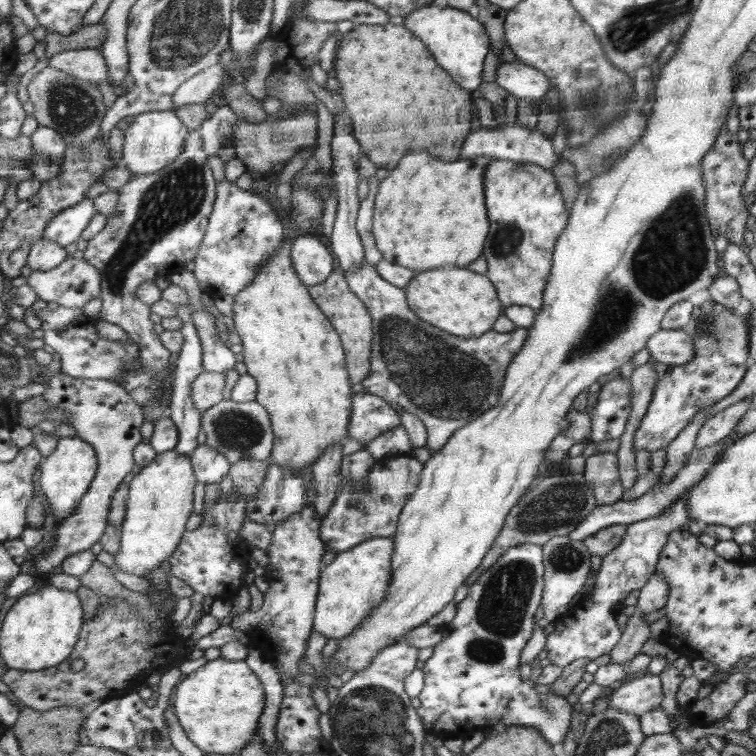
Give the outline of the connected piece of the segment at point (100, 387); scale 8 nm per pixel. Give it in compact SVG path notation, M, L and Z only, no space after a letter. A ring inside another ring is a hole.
M62 372L49 382L44 397L54 406L60 405L70 415L70 425L76 428L78 436L96 447L101 461L97 477L89 493L82 499L77 513L59 521L53 546L46 548L40 555L33 556L37 571L40 574L50 574L74 554L90 550L105 536L115 494L127 478L133 477L132 470L137 464L135 450L142 442L146 442L142 436L142 426L147 420L145 409L120 382L77 378Z

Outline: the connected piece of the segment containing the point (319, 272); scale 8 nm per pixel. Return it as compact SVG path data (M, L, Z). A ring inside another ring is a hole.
M315 235L298 237L293 243L291 257L295 271L307 287L324 282L334 268L332 254Z

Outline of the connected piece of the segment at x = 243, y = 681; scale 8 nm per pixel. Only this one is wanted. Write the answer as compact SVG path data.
M222 656L207 661L179 681L176 691L178 723L186 737L207 755L241 753L257 733L265 708L264 688L246 661Z

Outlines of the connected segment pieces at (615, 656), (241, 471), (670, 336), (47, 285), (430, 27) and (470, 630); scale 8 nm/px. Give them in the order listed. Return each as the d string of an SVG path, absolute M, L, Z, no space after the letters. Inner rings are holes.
M635 612L628 617L626 629L622 633L618 644L610 652L610 663L622 664L636 657L644 643L651 641L650 628L642 619L640 612Z
M242 459L229 465L228 474L233 480L234 488L242 490L244 497L253 500L260 485L266 481L269 460Z
M661 328L650 337L646 348L650 352L651 360L674 366L683 366L688 363L697 352L689 329L666 330Z
M71 257L66 263L47 272L42 270L32 272L25 282L38 292L41 300L46 300L48 303L56 302L67 308L85 308L90 302L101 298L103 294L101 271L80 258Z
M435 1L430 6L422 6L413 13L408 14L404 20L406 29L414 30L434 54L438 54L438 62L462 82L464 90L476 90L482 85L482 74L484 72L484 62L490 48L488 36L484 32L484 27L480 20L472 18L470 13L447 6L442 1Z
M522 543L508 549L496 562L488 565L484 573L482 573L475 582L468 588L467 596L457 604L456 614L454 618L440 630L443 635L442 642L433 646L433 655L424 662L422 672L424 673L424 688L418 694L418 698L422 703L419 715L430 735L437 737L438 741L446 740L448 737L465 737L464 732L470 734L472 730L477 730L483 725L498 725L505 729L506 727L526 726L530 729L535 729L551 746L562 744L566 739L566 734L570 731L572 725L572 706L566 702L564 695L554 693L550 685L540 685L530 680L526 672L521 666L521 655L524 653L524 648L528 644L530 637L533 636L534 628L536 628L535 614L538 608L541 607L542 596L545 592L545 562L544 562L544 546L534 543Z

